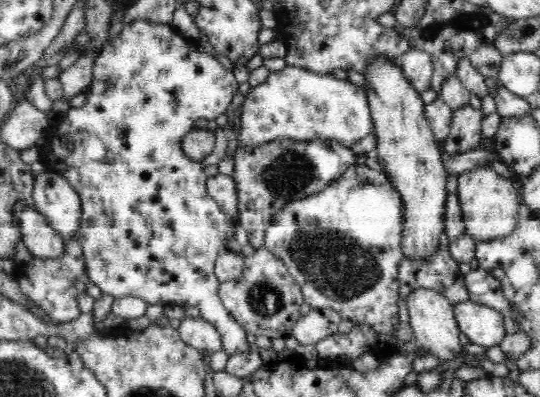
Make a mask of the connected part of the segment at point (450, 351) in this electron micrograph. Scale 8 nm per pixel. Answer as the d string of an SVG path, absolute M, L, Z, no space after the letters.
M418 288L413 290L407 299L409 323L417 344L426 349L430 354L443 361L454 360L463 350L460 344L460 332L455 319L455 306L436 290Z

